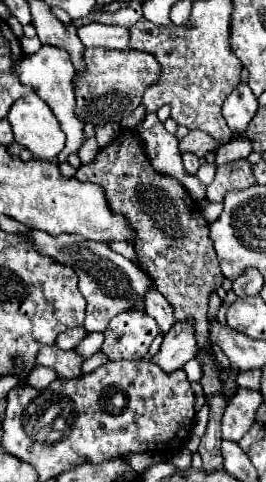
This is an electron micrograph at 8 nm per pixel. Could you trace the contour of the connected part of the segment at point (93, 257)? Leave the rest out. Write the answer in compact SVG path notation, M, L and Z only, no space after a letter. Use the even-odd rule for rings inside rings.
M31 231L27 233L31 243L37 247L39 253L53 257L59 263L71 265L79 275L79 291L87 301L87 317L83 329L91 331L105 331L109 321L125 311L125 309L143 309L143 295L153 285L145 271L141 271L133 261L125 259L123 255L111 251L105 243L95 243L85 237L77 235L49 235L45 231Z

